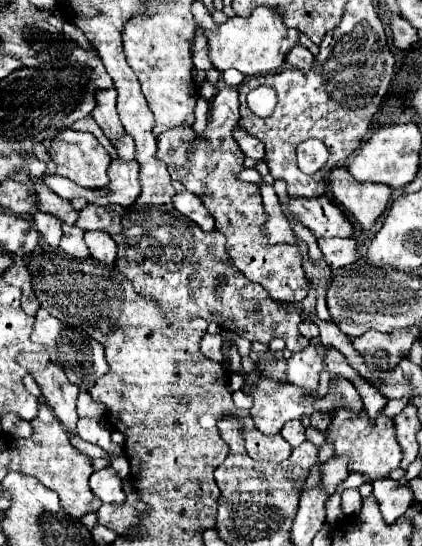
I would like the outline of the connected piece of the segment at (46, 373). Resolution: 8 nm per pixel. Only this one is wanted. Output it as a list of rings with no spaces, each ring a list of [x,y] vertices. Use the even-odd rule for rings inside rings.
[[[22,354],[18,356],[18,362],[34,372],[32,376],[40,386],[46,404],[54,410],[64,428],[72,436],[78,436],[76,432],[78,384],[72,384],[58,364],[48,362],[46,354]]]

